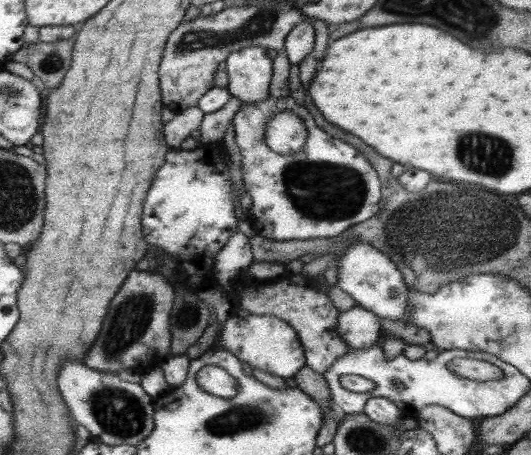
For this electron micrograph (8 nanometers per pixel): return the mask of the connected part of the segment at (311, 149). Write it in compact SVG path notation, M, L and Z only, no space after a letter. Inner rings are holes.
M292 94L281 99L272 95L266 101L246 103L236 115L235 129L237 143L243 156L241 172L245 190L253 200L253 208L250 210L252 225L258 234L277 241L336 237L346 229L354 228L360 222L378 214L382 190L376 169L370 166L364 154L358 152L354 146L348 146L348 142L342 142L318 128L308 108L298 104ZM284 110L300 115L307 127L307 145L300 153L276 154L267 142L267 126L270 126L276 114Z

